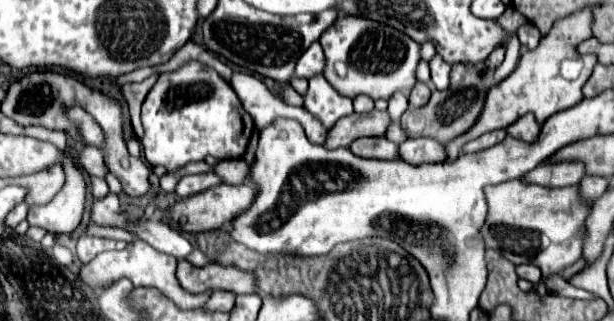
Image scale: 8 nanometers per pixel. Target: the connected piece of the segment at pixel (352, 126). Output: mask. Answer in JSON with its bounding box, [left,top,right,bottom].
[325,112,391,148]

